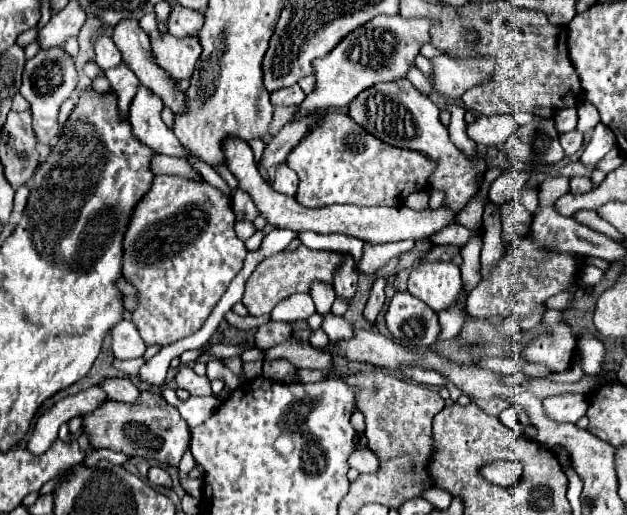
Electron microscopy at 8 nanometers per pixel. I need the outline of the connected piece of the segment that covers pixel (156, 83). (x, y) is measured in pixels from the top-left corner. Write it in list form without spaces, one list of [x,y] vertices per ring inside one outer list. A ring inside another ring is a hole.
[[[122,20],[114,28],[114,44],[124,56],[124,62],[132,68],[132,72],[138,76],[140,84],[150,88],[156,96],[162,98],[166,106],[172,108],[174,114],[180,114],[186,110],[184,94],[176,90],[176,82],[172,82],[162,68],[154,62],[154,56],[150,52],[150,36],[144,34],[136,20]]]

